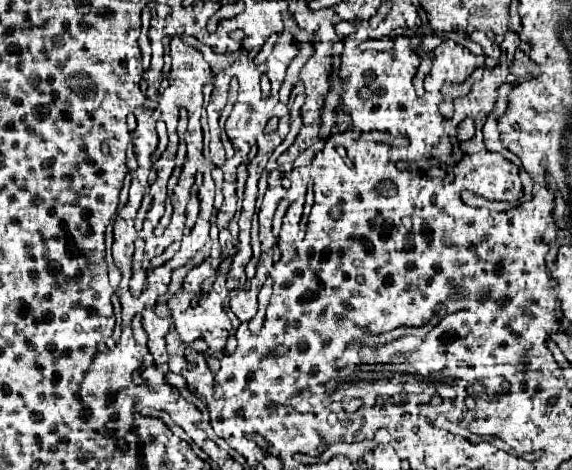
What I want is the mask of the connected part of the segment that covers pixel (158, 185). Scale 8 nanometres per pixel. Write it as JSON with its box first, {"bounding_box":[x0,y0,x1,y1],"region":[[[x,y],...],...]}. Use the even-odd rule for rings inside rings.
{"bounding_box":[149,181,167,235],"region":[[[156,181],[153,185],[149,186],[149,192],[153,194],[154,202],[154,224],[151,224],[151,235],[153,234],[153,229],[159,223],[161,217],[164,214],[164,202],[167,197],[167,181]],[[153,186],[154,193],[153,193]]]}

